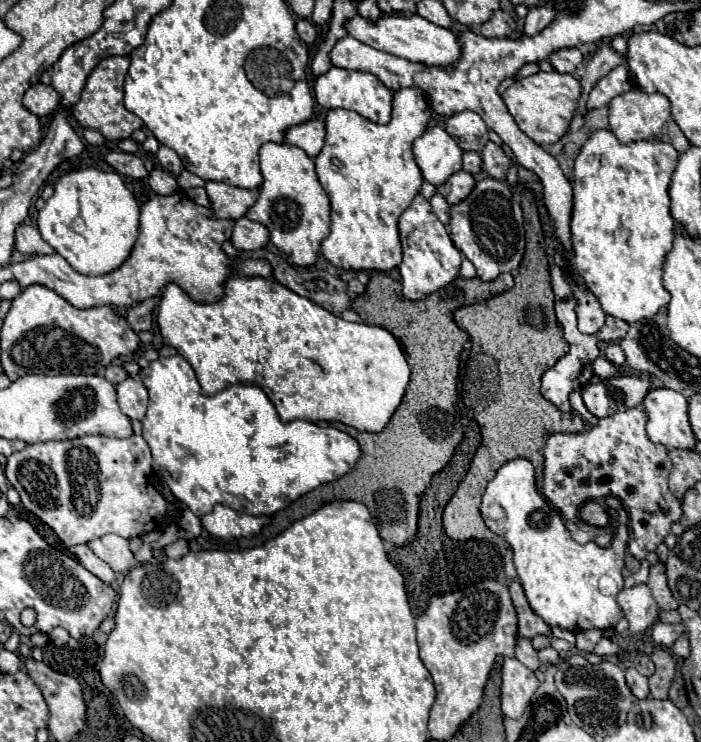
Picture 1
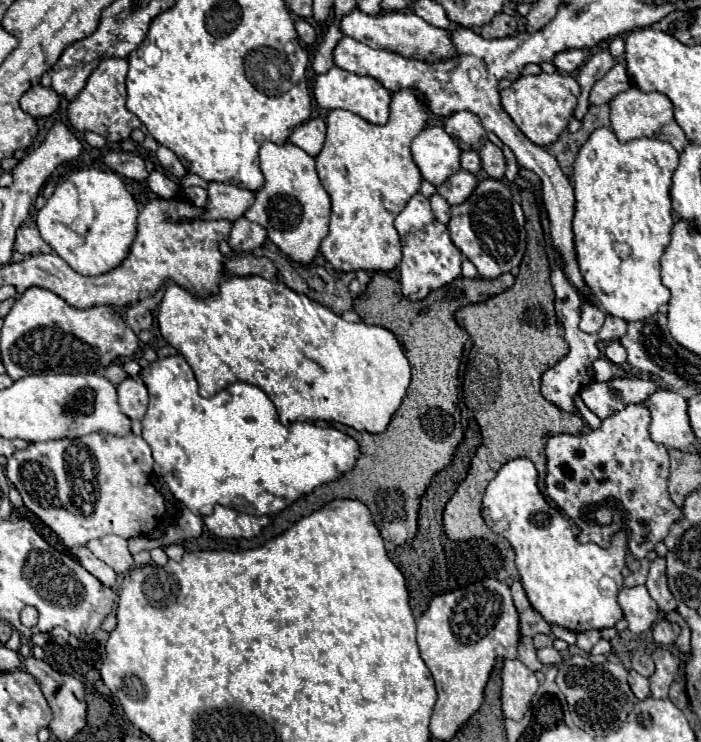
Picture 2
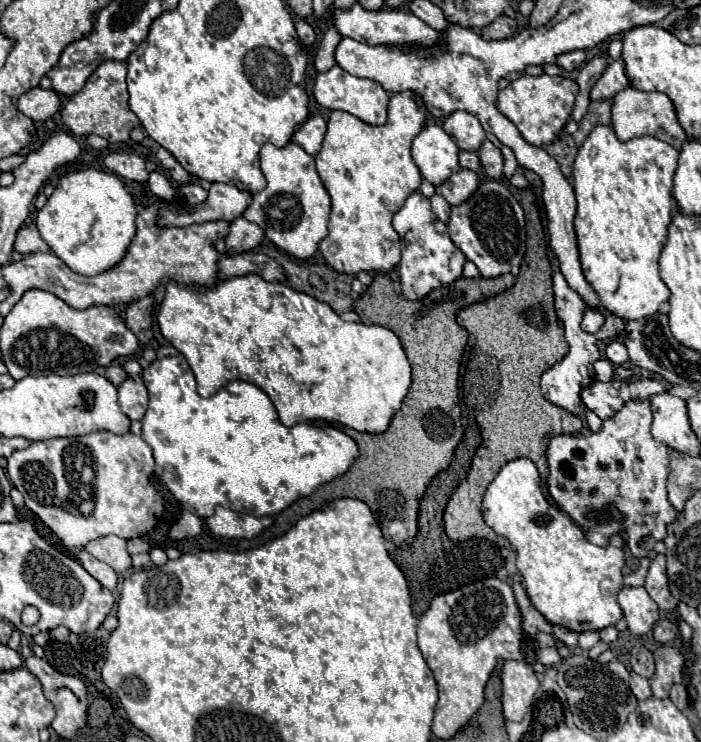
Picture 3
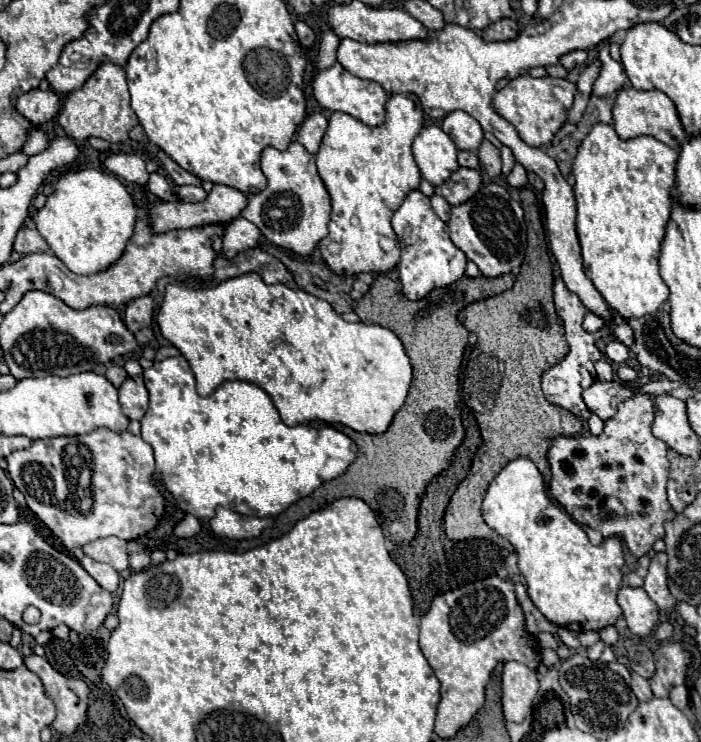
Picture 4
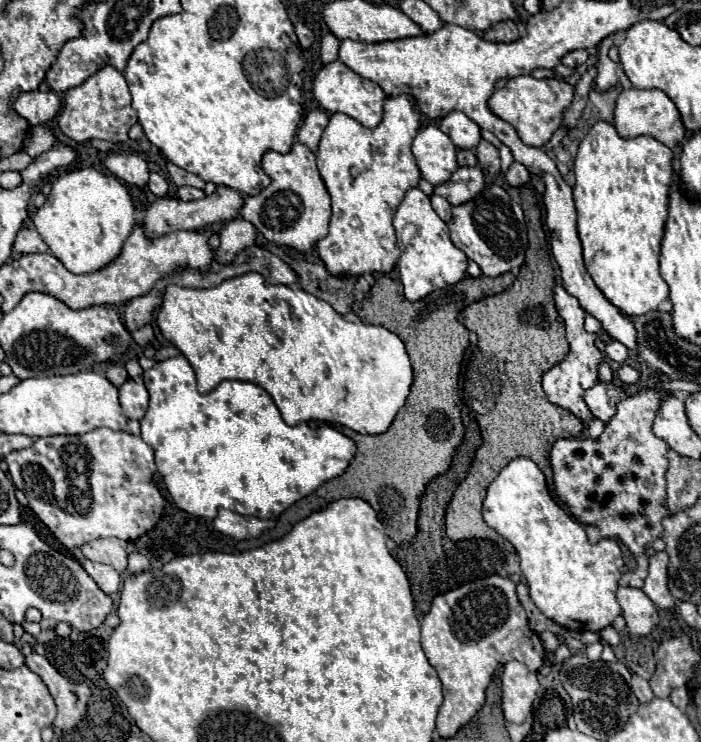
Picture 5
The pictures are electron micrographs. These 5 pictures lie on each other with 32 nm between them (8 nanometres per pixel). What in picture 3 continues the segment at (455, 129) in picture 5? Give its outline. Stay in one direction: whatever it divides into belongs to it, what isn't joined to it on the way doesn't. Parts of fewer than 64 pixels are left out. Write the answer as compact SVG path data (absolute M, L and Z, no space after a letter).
M454 112L450 114L446 120L444 120L444 132L450 134L456 142L456 146L460 150L472 150L476 152L484 138L486 138L486 132L484 128L480 126L478 118L472 116L470 112Z

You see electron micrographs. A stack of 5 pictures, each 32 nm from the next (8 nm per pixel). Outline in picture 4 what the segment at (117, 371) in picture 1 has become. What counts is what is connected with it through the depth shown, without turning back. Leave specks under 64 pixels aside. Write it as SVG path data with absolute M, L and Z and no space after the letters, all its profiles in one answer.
M108 366L108 370L106 370L106 378L118 388L124 380L126 380L126 370L122 368L122 366Z

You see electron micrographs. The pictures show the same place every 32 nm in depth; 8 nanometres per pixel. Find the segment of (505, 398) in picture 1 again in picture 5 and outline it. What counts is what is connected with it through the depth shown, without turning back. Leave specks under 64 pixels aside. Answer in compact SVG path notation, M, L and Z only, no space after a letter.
M524 190L522 207L528 233L526 262L512 288L502 294L478 300L466 306L458 320L478 334L477 348L464 374L462 396L466 406L476 414L482 446L476 452L486 454L488 470L470 470L466 480L454 490L446 510L446 534L450 540L488 538L506 548L512 548L498 532L494 532L482 518L482 500L486 488L498 472L514 458L526 456L544 472L548 486L552 484L550 448L558 438L576 438L584 428L582 420L570 411L546 400L542 392L542 374L560 364L568 354L564 336L564 322L558 320L554 303L555 271L548 254L547 234L544 232L540 209L532 190Z

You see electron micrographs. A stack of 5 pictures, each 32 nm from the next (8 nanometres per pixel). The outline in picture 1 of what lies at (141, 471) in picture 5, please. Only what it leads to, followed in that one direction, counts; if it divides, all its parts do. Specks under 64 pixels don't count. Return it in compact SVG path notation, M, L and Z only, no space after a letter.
M82 436L82 438L74 438L74 440L64 440L64 442L40 442L40 444L30 444L26 446L24 450L20 452L14 452L8 462L6 462L6 478L8 482L16 488L16 492L20 494L20 500L22 500L22 506L26 510L30 510L32 514L36 514L44 524L48 524L56 534L58 538L70 548L70 546L76 546L76 544L86 544L94 538L100 538L104 534L118 534L122 538L136 538L136 536L144 536L152 530L156 530L166 514L166 500L162 498L162 494L148 482L148 474L152 472L152 454L150 454L150 448L146 444L146 440L142 436L130 436L130 438L108 438L108 436Z

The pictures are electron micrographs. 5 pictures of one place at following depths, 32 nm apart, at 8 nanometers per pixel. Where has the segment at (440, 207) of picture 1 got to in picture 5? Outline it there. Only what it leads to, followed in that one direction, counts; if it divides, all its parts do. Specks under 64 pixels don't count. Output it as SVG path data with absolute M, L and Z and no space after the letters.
M434 194L430 200L432 200L434 212L436 212L444 222L448 222L448 220L450 220L450 208L452 208L452 206L450 206L442 196L436 196L436 194Z

